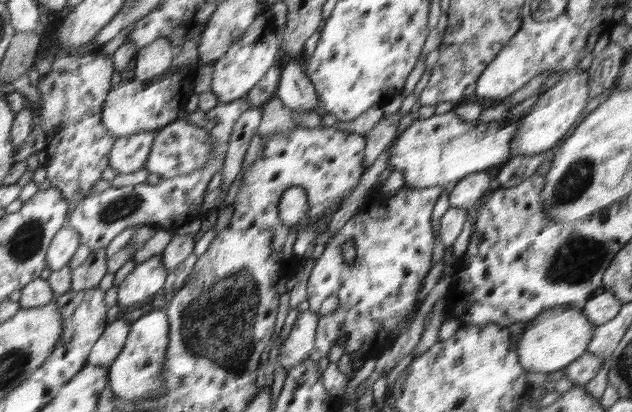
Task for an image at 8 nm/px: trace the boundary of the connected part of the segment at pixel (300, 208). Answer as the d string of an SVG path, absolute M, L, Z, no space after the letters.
M291 187L283 194L279 202L279 213L286 226L296 226L303 230L313 225L308 221L308 198L303 187Z

